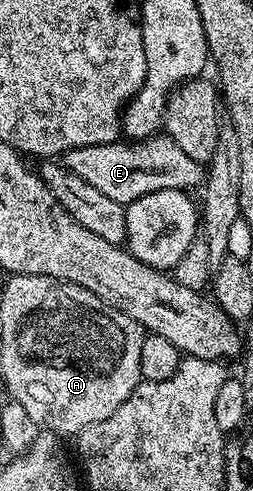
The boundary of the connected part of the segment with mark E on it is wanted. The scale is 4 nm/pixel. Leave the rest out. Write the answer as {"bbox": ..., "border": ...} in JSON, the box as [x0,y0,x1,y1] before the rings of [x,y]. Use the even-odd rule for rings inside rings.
{"bbox":[60,134,204,206],"border":[[[155,134],[137,142],[71,148],[69,152],[61,153],[60,163],[62,167],[70,169],[72,174],[88,182],[88,186],[96,186],[100,194],[124,206],[156,190],[186,192],[190,188],[201,189],[204,184],[203,161],[188,158],[188,154],[184,154],[184,150],[180,150],[180,146],[176,146],[176,142],[172,142],[172,138],[165,134]]]}

